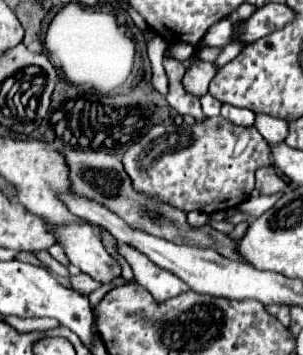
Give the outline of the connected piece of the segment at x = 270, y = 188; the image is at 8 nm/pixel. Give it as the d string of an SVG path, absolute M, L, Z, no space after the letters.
M273 167L259 169L255 175L257 175L257 191L261 195L273 195L273 193L281 193L285 189L285 181L277 175L277 171Z

